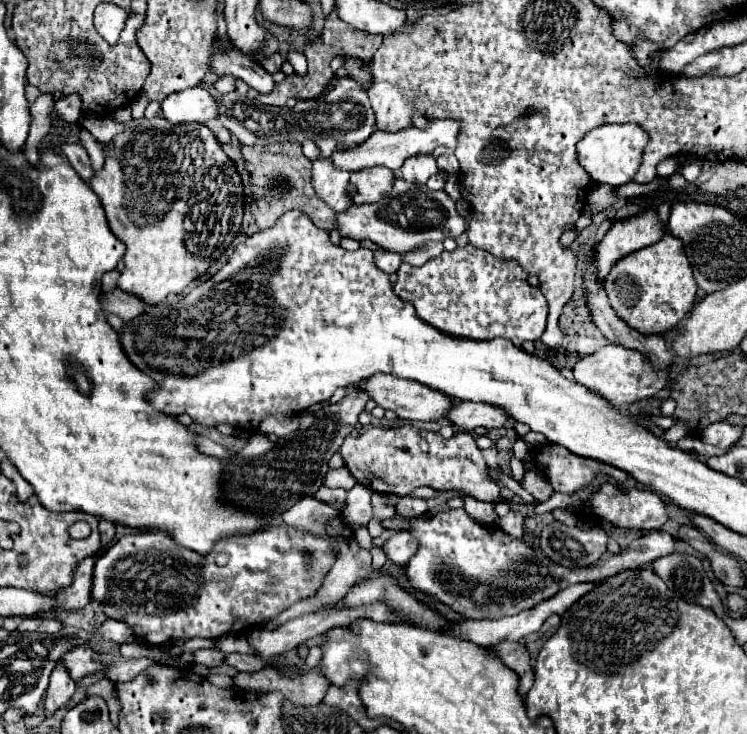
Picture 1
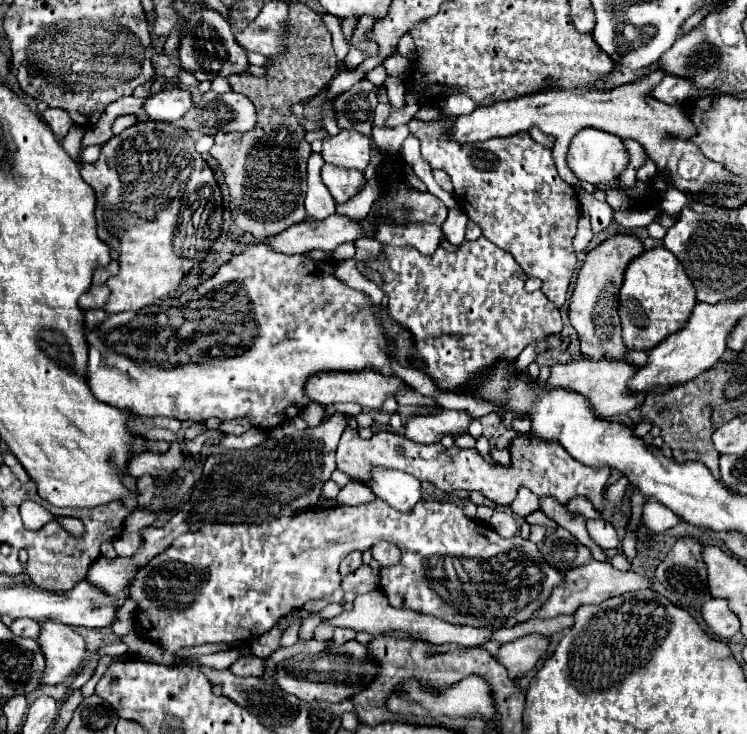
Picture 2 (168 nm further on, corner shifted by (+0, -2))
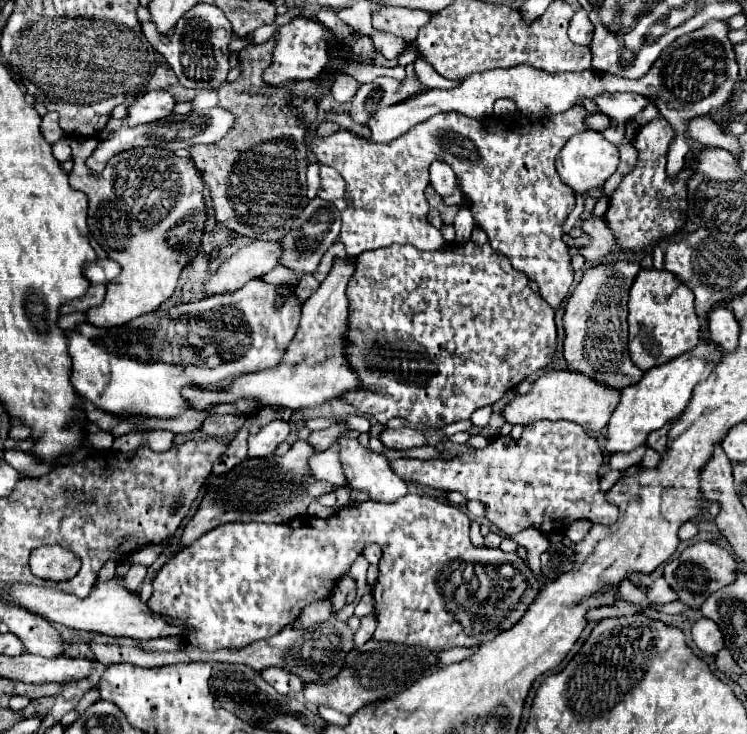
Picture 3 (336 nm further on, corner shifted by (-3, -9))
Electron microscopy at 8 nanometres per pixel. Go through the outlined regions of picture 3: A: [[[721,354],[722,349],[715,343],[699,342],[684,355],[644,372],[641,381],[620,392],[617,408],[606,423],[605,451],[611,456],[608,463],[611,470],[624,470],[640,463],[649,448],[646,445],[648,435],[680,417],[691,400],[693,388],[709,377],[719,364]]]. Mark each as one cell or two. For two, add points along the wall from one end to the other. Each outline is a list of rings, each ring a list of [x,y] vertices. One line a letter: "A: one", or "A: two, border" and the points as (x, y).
A: two, border (645, 443), (639, 444), (631, 451), (614, 452), (610, 455)

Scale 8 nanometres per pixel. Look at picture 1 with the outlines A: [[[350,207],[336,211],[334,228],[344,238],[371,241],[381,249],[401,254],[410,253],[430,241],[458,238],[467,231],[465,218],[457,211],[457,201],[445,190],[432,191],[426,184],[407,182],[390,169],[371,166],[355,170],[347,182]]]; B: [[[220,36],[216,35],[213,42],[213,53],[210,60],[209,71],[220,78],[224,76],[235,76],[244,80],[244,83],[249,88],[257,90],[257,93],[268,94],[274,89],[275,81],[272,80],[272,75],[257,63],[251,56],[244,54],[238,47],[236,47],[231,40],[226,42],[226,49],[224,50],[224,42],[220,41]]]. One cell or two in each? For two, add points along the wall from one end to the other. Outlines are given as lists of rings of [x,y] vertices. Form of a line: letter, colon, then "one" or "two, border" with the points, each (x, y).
A: two, border (396, 175), (390, 184), (389, 191), (380, 200), (371, 203), (352, 204)
B: one

